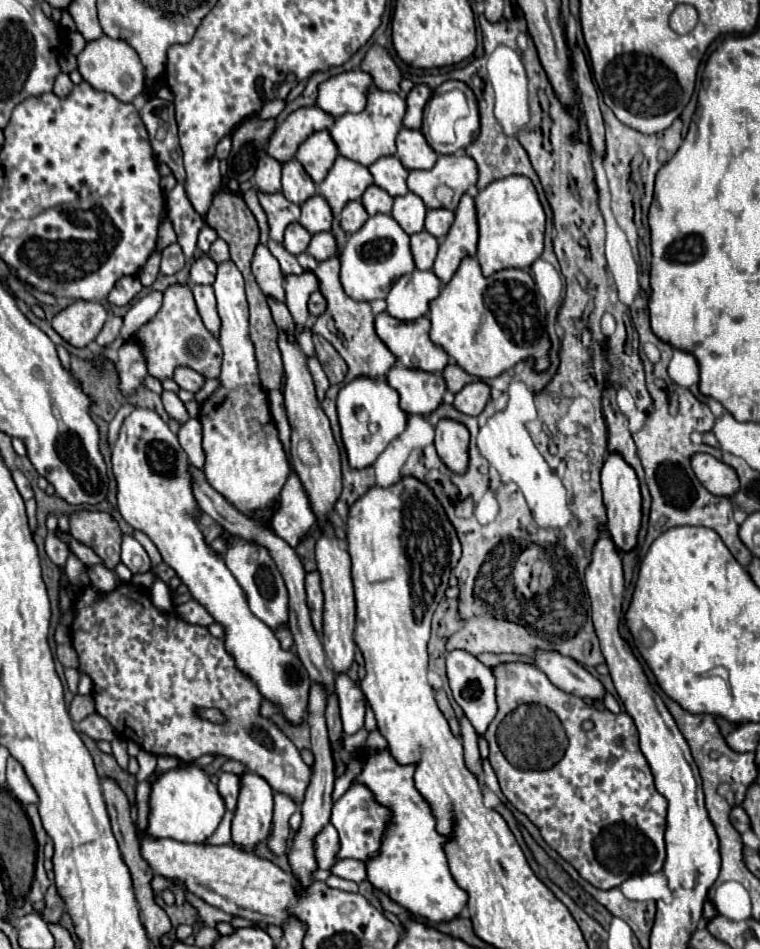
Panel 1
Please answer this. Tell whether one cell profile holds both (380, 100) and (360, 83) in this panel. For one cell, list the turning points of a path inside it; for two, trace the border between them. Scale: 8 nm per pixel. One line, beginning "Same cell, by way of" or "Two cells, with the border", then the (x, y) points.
Two cells, with the border (335, 118), (341, 117), (346, 113), (361, 113), (366, 108), (369, 92), (373, 88), (375, 88)

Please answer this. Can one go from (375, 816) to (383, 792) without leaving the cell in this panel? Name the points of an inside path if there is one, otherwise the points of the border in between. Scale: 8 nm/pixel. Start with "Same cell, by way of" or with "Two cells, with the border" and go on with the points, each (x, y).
Two cells, with the border (353, 784), (362, 784), (368, 787), (376, 803), (388, 808), (391, 815), (390, 822), (384, 829), (378, 854), (365, 862)

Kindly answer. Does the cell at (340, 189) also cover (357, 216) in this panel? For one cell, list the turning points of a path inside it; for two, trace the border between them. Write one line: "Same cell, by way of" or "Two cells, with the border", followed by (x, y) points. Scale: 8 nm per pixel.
Two cells, with the border (345, 234), (345, 231), (339, 226), (338, 223), (339, 214), (341, 213), (341, 210), (344, 208), (344, 205), (348, 203), (348, 201), (361, 200)

